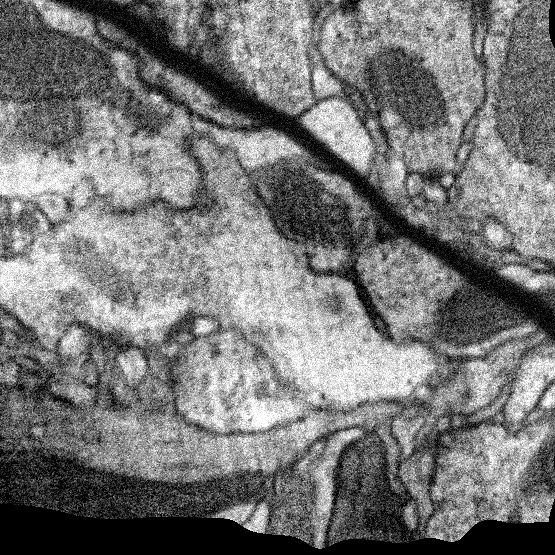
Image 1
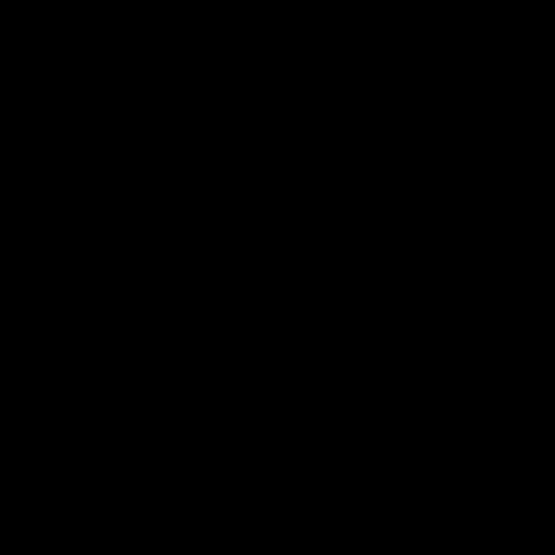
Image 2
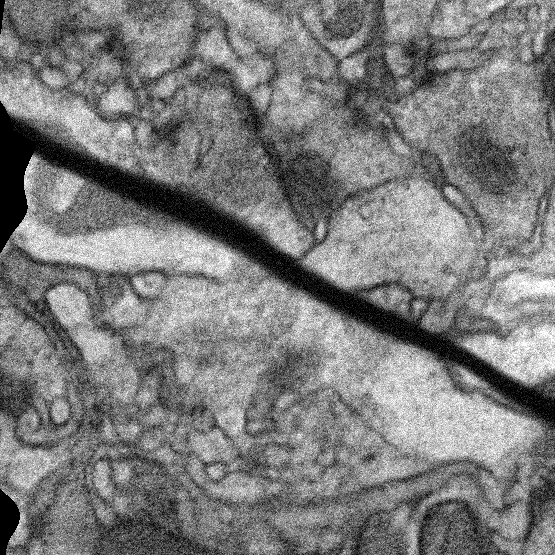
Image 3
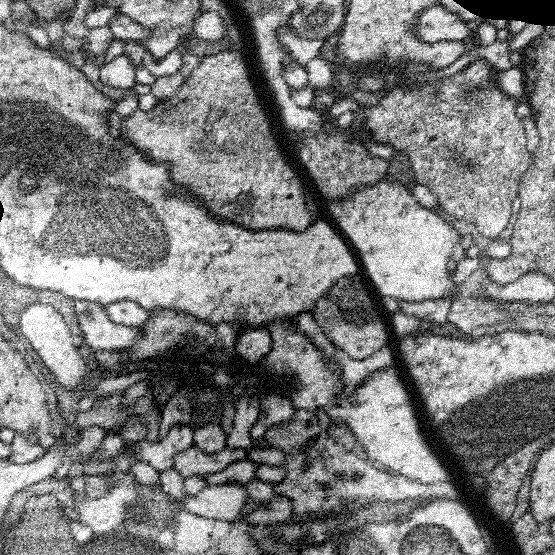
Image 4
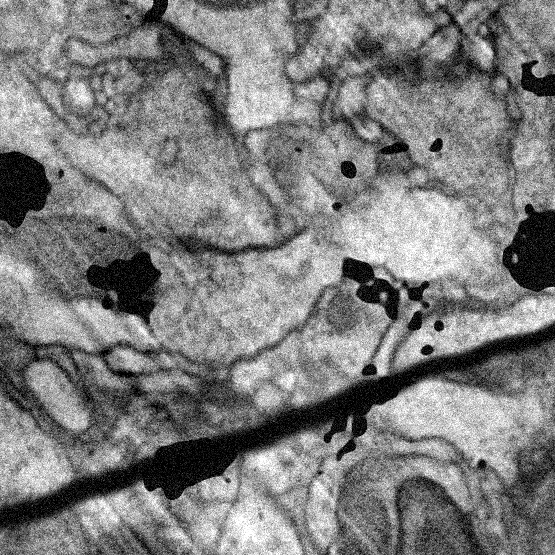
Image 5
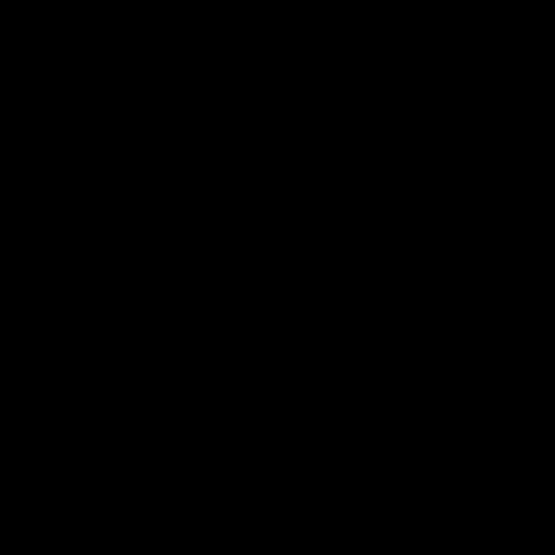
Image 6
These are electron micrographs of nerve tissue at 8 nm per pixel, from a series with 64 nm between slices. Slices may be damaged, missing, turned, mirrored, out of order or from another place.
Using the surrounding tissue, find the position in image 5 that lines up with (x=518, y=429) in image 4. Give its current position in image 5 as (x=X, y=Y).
(x=542, y=351)

